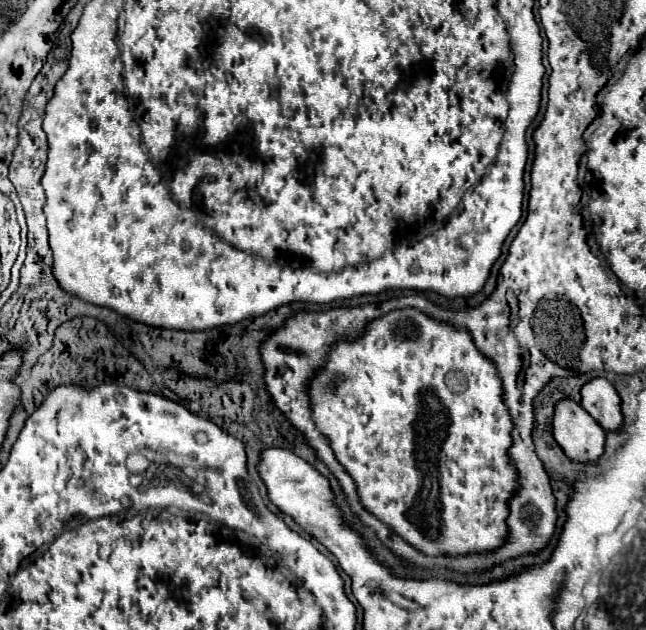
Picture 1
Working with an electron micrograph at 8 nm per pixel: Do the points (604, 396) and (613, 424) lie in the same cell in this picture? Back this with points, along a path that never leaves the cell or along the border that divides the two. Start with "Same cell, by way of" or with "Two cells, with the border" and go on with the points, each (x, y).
Same cell, by way of (605, 409)

